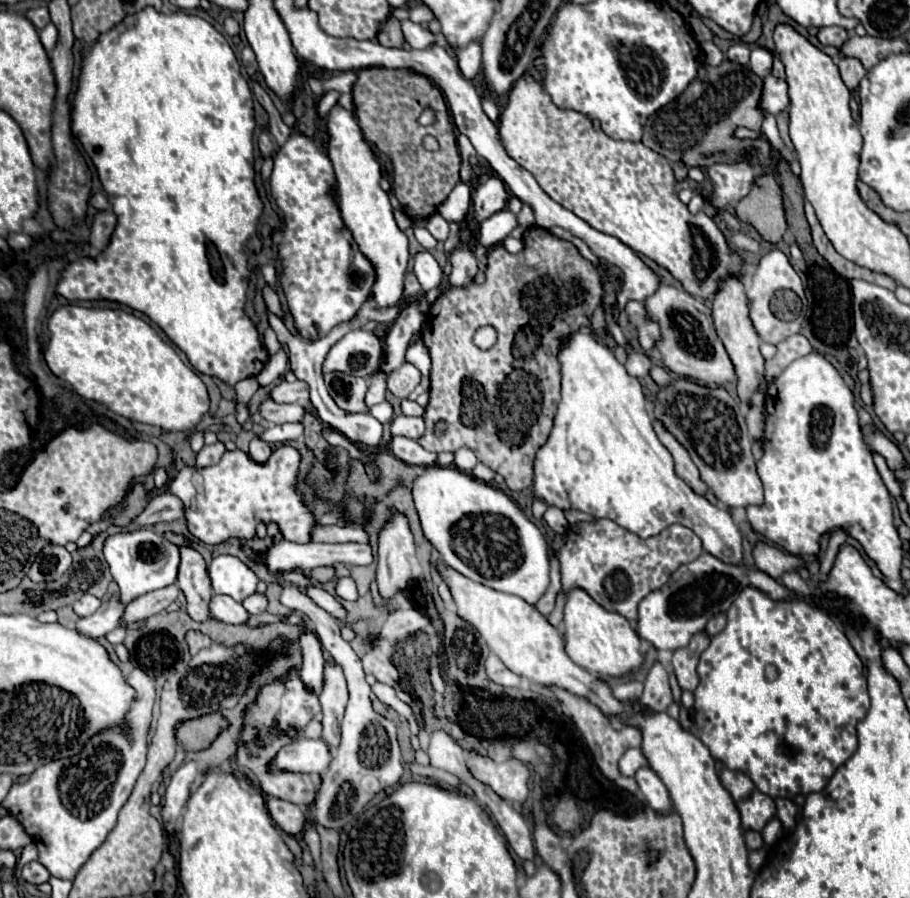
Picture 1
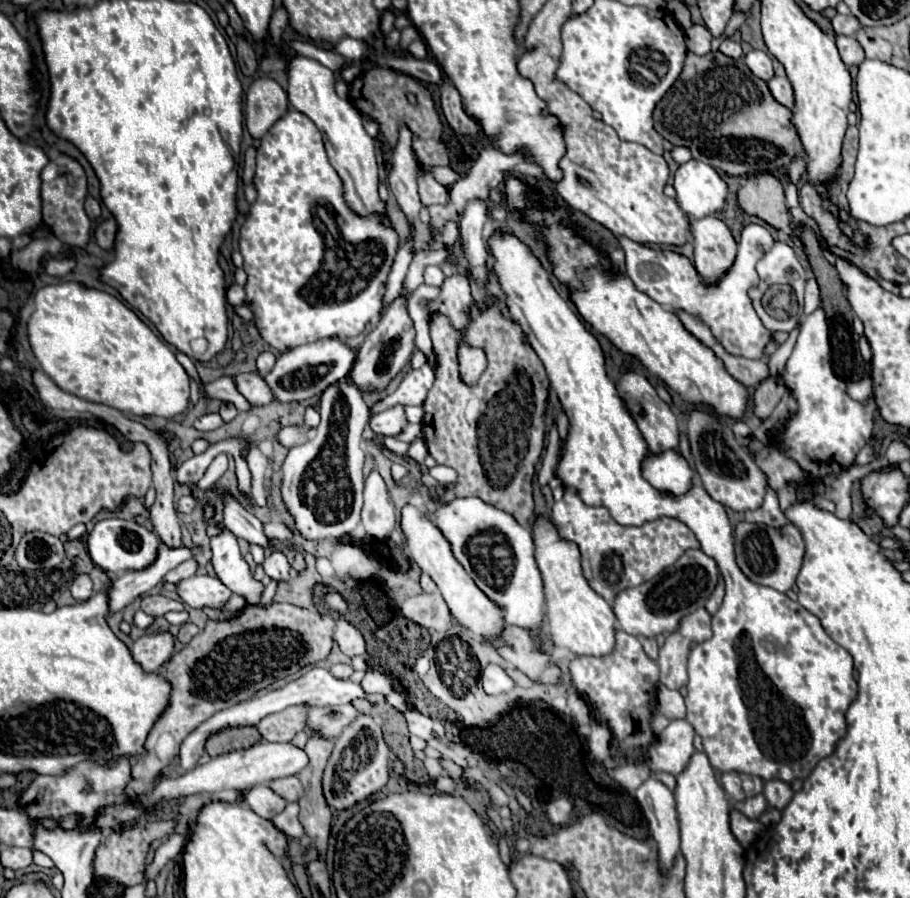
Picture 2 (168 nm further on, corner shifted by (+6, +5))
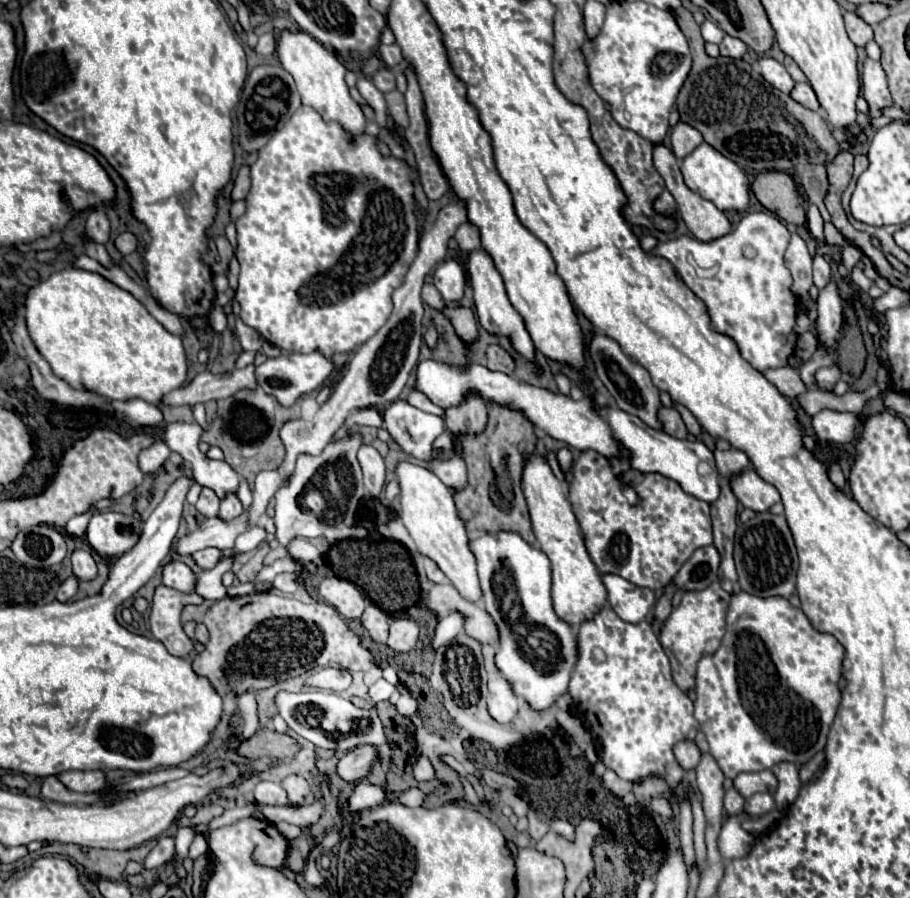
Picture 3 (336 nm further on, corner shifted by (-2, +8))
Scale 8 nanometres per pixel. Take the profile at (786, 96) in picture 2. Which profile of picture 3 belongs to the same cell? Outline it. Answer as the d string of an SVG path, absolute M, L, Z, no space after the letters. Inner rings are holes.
M795 83L795 87L791 89L791 97L797 103L801 103L803 107L807 107L807 109L813 109L813 111L819 109L817 97L815 97L815 93L813 93L813 89L811 89L809 83Z

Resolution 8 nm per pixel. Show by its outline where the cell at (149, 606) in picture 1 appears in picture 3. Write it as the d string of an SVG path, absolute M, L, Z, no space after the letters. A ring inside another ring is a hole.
M209 547L209 549L203 549L203 551L193 553L193 561L195 561L203 571L213 569L213 567L219 563L219 557L221 557L221 551L215 549L215 547Z

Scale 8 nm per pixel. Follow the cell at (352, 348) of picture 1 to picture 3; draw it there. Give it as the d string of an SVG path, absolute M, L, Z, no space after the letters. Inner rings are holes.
M315 349L313 353L283 353L279 357L267 359L263 365L259 365L255 369L255 375L257 375L259 387L265 393L273 395L279 401L279 405L293 407L299 397L303 397L315 389L321 389L325 385L325 381L333 375L333 371L335 371L333 359L325 357L319 349Z

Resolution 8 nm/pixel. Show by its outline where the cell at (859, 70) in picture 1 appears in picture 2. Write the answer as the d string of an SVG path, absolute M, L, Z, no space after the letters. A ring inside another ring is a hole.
M837 36L837 48L847 66L859 66L865 60L865 52L855 36Z

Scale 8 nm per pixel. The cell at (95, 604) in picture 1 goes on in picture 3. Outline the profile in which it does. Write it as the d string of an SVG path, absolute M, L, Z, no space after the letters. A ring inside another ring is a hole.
M77 549L71 555L71 561L73 561L73 573L79 581L93 581L97 577L97 565L95 565L95 559L91 557L91 553Z

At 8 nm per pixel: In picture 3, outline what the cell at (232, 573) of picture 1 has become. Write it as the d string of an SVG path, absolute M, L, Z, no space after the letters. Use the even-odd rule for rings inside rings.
M227 495L227 499L221 501L221 509L219 509L221 521L233 521L241 513L243 513L243 507L241 507L241 501L237 499L237 495Z

